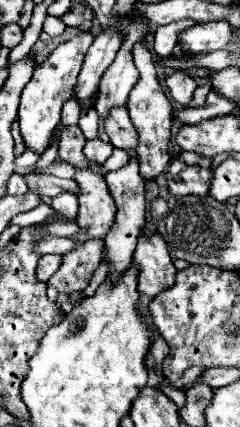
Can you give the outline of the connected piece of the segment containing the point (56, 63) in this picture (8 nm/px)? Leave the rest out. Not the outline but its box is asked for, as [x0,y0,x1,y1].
[18,31,94,155]

